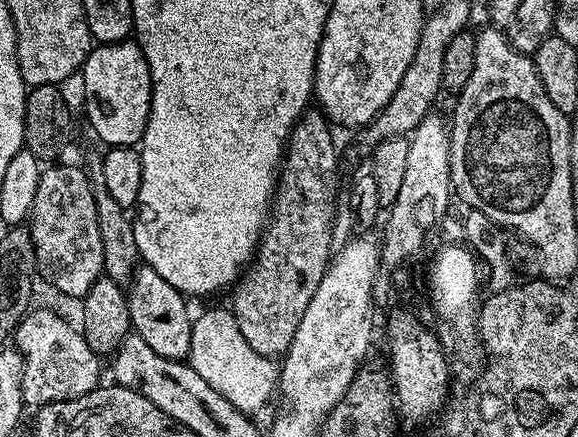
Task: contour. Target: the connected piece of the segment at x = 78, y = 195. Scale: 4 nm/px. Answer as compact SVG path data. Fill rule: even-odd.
M51 164L44 169L41 180L37 184L37 196L33 196L33 208L29 215L29 229L31 231L31 239L33 240L33 248L35 249L35 265L37 267L38 277L44 278L49 285L55 290L60 290L67 298L75 298L81 300L89 292L89 288L103 274L103 257L101 256L101 228L97 228L97 204L93 196L93 188L90 180L87 179L87 171L82 165L79 166L55 166L59 164Z

